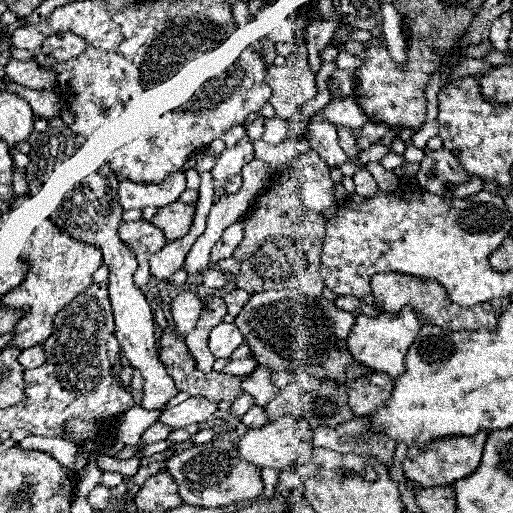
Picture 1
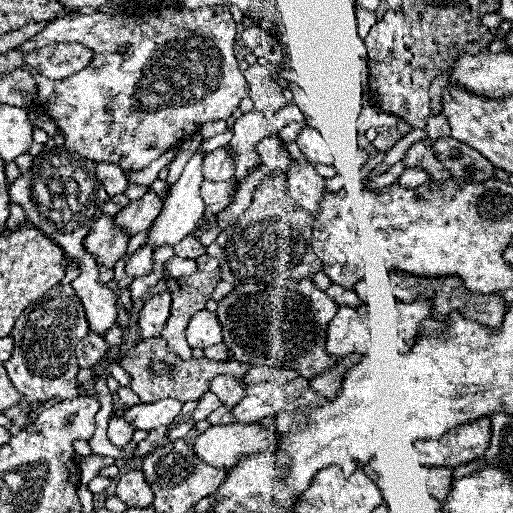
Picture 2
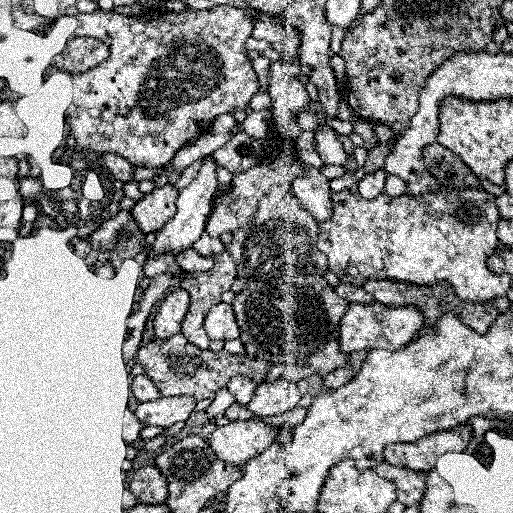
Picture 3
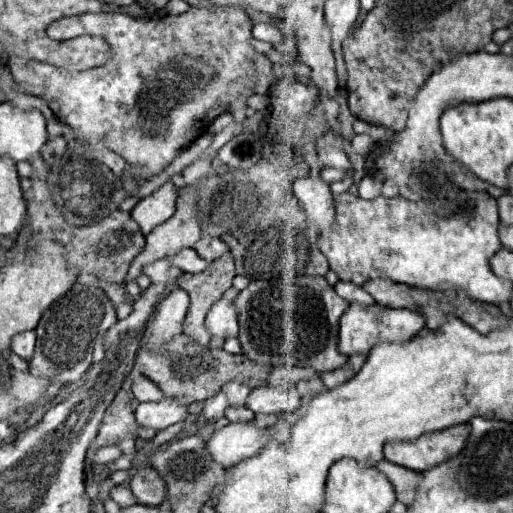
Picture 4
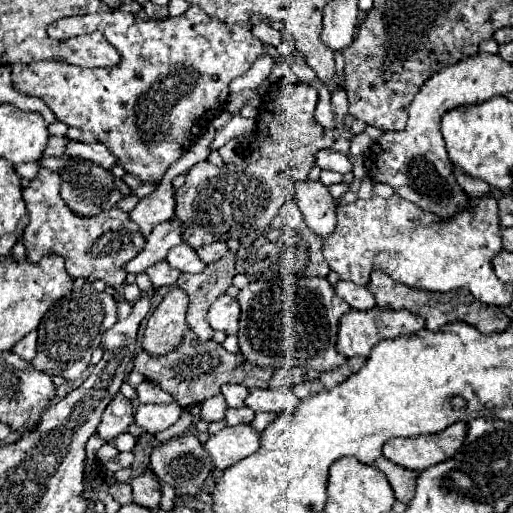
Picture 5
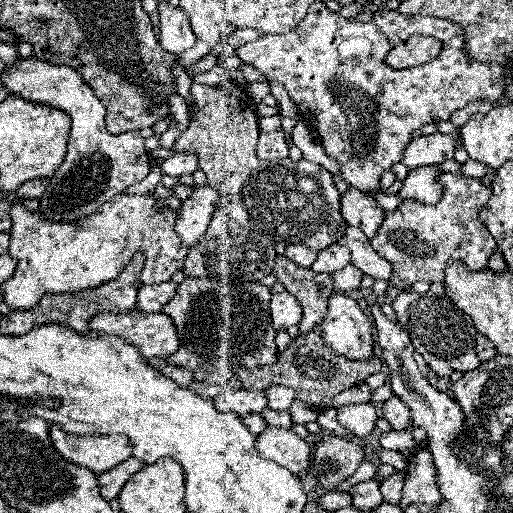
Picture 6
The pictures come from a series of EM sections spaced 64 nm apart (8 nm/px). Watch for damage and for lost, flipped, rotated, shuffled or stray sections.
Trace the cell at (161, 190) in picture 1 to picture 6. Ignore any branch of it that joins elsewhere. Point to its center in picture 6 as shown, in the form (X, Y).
(424, 151)

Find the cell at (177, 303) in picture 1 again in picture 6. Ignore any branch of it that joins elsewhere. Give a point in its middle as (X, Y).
(345, 329)

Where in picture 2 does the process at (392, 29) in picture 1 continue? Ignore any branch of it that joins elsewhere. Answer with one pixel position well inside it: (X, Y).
(393, 0)

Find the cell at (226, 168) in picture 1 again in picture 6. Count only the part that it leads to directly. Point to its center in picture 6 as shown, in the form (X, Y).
(369, 264)

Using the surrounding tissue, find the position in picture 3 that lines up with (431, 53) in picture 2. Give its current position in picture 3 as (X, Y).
(424, 55)

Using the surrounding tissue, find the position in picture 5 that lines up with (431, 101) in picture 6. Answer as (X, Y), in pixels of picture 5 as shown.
(81, 101)

